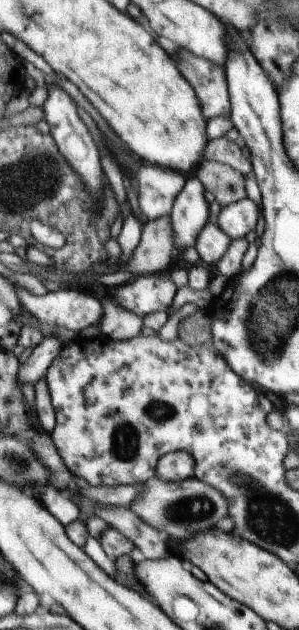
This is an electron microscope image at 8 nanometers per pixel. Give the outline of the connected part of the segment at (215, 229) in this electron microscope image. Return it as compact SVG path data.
M208 224L198 238L195 249L206 266L218 265L218 262L229 252L234 245L230 236L226 235L217 224Z

